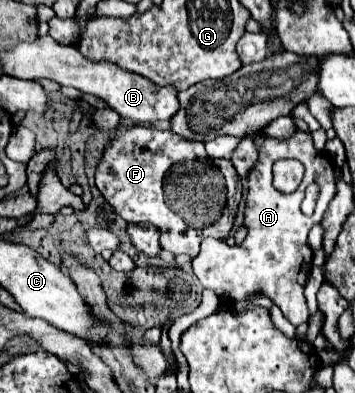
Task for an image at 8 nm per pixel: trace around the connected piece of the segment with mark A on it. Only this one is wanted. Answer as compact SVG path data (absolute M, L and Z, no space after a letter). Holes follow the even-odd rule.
M297 129L295 135L289 139L267 137L259 149L257 163L249 171L249 191L247 191L247 199L245 199L245 227L247 227L245 241L241 245L229 247L225 241L205 239L201 243L201 253L193 259L193 271L195 271L197 279L201 281L203 289L211 289L219 297L231 297L233 301L241 301L241 299L247 299L251 295L261 293L261 295L269 297L283 311L285 319L291 321L293 325L307 323L309 309L307 309L307 301L305 301L303 291L305 291L305 283L307 283L307 277L311 271L311 261L313 261L313 251L307 243L307 233L315 223L319 223L323 219L323 213L327 211L329 201L335 197L335 191L337 191L335 189L335 167L331 165L327 155L317 153L317 149L313 147L311 131ZM279 159L299 159L305 165L305 185L299 185L299 189L293 195L283 195L273 187L272 166ZM309 183L319 183L319 187L321 187L319 199L317 199L317 209L311 217L303 215L303 211L301 211L301 201L305 197L305 189Z

